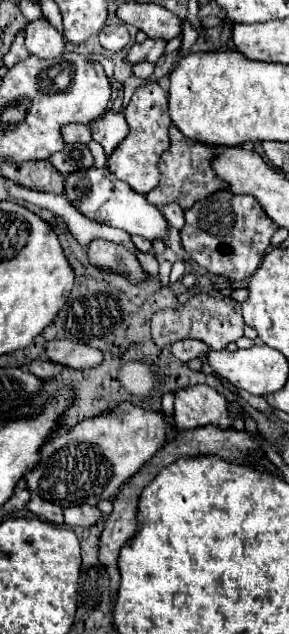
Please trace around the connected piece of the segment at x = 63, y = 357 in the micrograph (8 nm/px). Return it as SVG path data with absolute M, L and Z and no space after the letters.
M70 340L46 342L46 356L52 362L60 362L70 368L94 368L104 360L102 350L88 344L74 344Z

